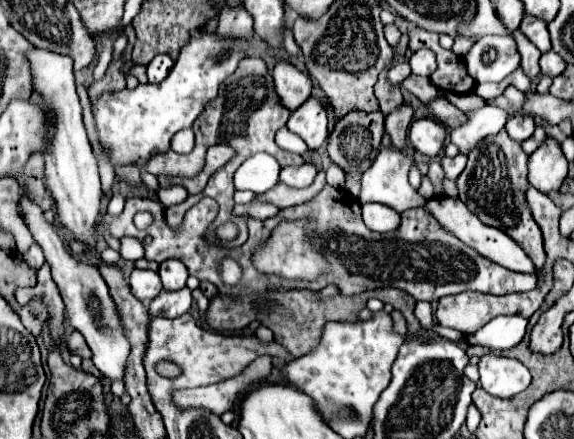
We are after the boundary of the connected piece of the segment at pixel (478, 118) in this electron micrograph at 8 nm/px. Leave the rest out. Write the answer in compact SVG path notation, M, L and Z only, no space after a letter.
M486 104L478 110L466 112L466 122L462 122L458 128L452 128L450 138L460 148L462 154L468 154L478 140L490 134L498 134L508 122L508 118L510 114L504 108Z

